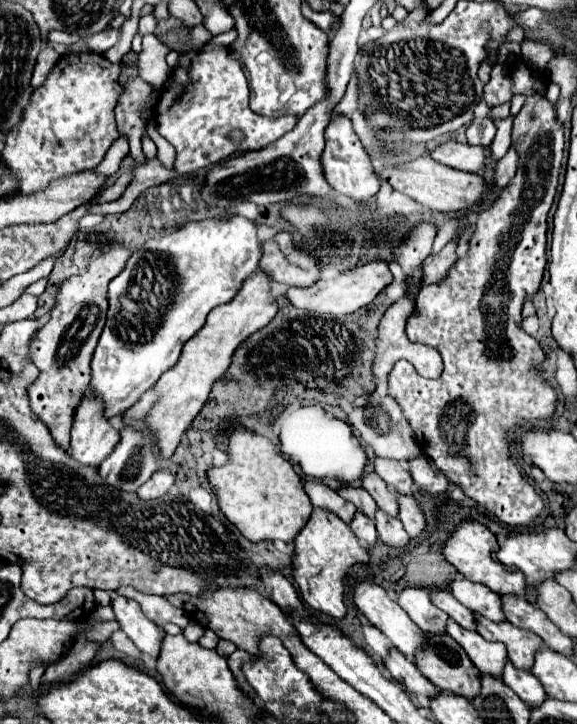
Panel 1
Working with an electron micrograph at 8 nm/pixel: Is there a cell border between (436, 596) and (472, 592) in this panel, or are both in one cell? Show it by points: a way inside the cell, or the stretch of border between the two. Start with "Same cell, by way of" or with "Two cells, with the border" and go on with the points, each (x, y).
Two cells, with the border (449, 589), (450, 592), (453, 594), (453, 597), (455, 597), (455, 599), (458, 599), (465, 607), (467, 607), (467, 609), (470, 609), (476, 615)

